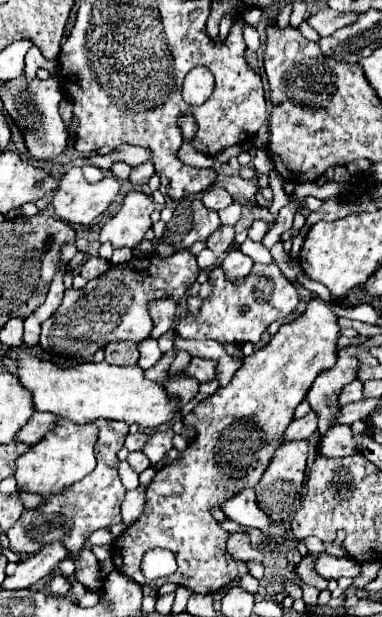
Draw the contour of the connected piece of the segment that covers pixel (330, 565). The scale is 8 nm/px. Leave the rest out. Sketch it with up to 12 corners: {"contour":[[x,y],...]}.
{"contour":[[326,553],[318,573],[326,579],[358,577],[360,563]]}

